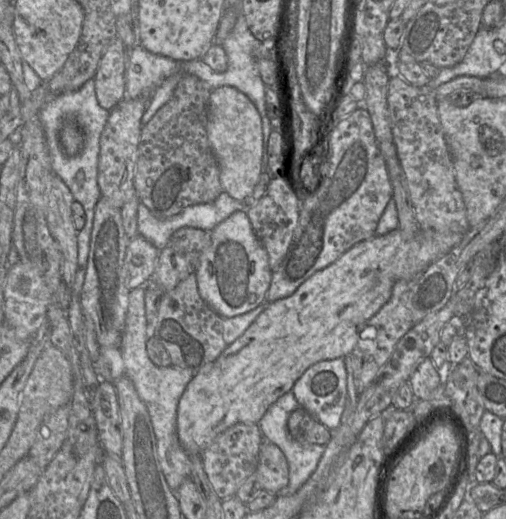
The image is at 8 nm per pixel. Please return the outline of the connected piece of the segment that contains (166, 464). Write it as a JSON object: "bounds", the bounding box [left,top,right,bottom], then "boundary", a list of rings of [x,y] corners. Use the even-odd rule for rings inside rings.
{"bounds":[95,287,194,493],"boundary":[[[145,287],[130,290],[121,344],[117,348],[101,349],[95,364],[101,379],[113,382],[116,378],[125,375],[133,382],[138,396],[150,415],[162,472],[170,489],[176,493],[180,485],[191,477],[191,458],[178,439],[176,421],[179,400],[194,374],[188,369],[174,365],[159,367],[150,360],[146,351],[146,342],[152,334],[145,315],[145,292]]]}

